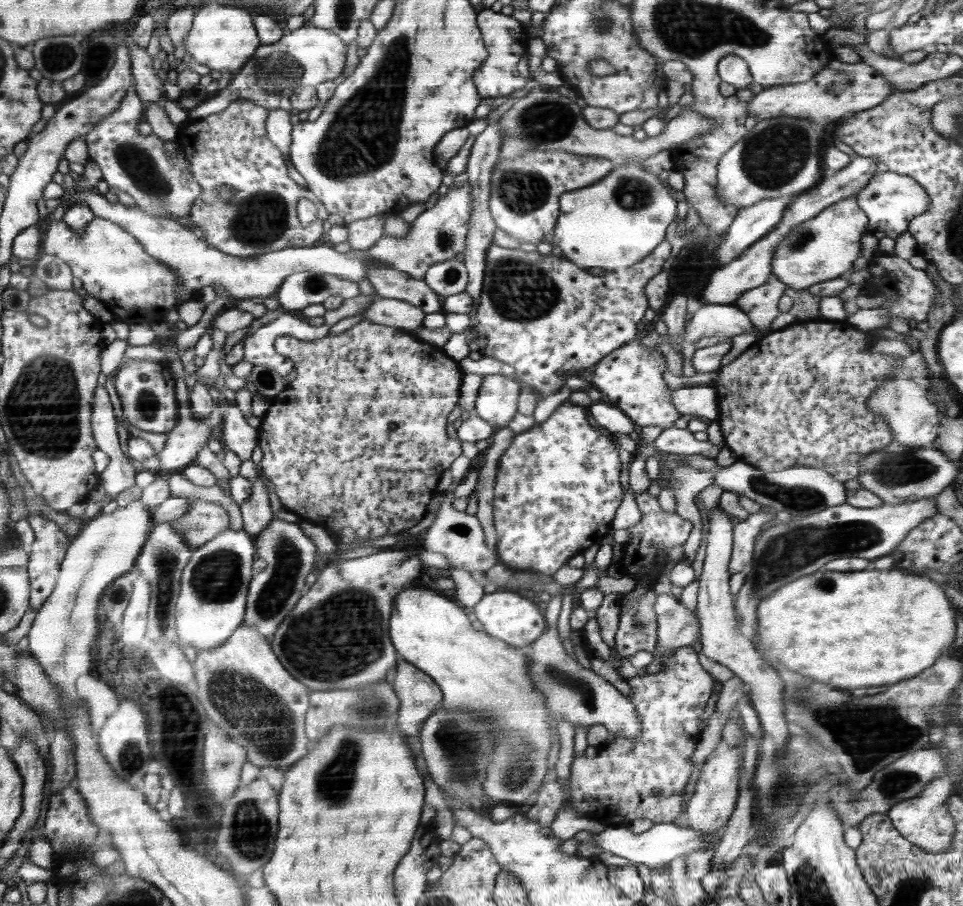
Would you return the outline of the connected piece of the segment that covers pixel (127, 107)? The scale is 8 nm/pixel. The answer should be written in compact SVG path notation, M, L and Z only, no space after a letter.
M137 87L128 92L122 107L102 123L85 140L90 160L103 168L105 179L112 187L129 193L136 204L152 216L190 218L194 203L203 194L203 185L189 171L190 161L186 153L177 150L176 157L166 152L166 146L156 133L140 135L140 123L146 120L149 104L140 97Z

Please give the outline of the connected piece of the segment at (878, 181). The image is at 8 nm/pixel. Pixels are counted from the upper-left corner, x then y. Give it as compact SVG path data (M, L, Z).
M892 171L876 172L869 183L857 194L860 208L870 218L868 233L876 238L896 238L906 232L916 216L930 208L930 195L914 177Z

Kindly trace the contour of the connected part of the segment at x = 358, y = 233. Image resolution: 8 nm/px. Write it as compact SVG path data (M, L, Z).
M378 214L378 216L352 222L346 226L348 230L346 241L355 251L368 250L382 238L384 222L387 218L384 214Z

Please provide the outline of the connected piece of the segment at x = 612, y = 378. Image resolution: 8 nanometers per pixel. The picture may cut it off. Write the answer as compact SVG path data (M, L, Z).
M637 338L604 356L590 382L601 394L606 394L612 405L627 413L636 425L656 425L664 430L672 427L674 421L681 417L670 402L669 394L672 391L662 377L665 371L668 371L668 368L664 355L654 348L642 346Z

